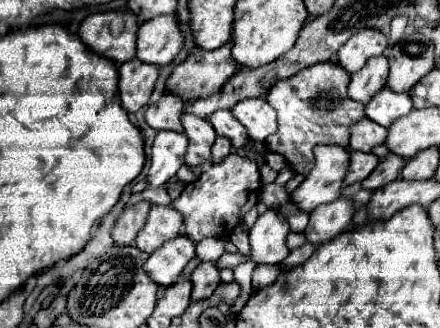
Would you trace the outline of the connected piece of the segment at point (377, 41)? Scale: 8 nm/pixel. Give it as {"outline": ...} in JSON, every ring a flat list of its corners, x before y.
{"outline":[[363,28,339,50,339,64,351,74,359,72,371,56,381,56,389,48,389,38,377,28]]}

